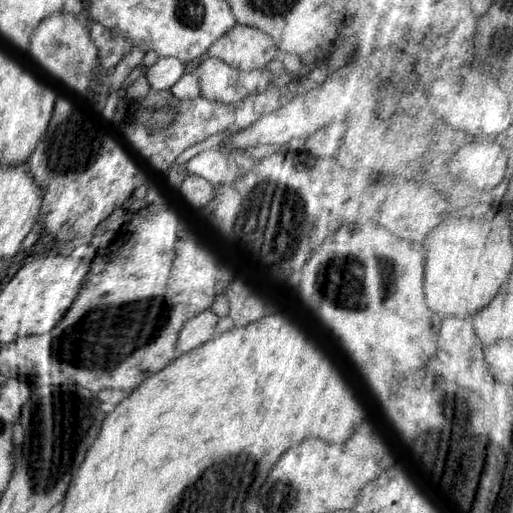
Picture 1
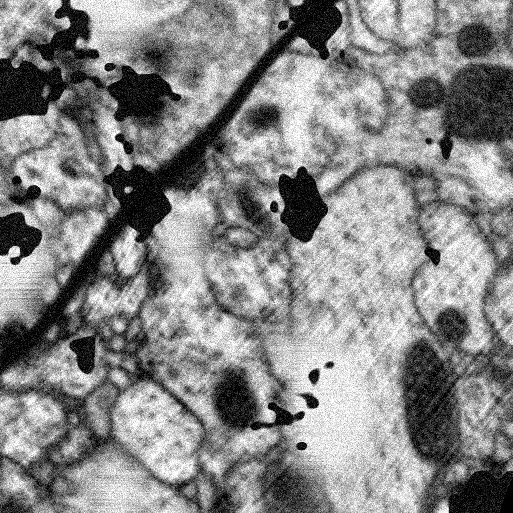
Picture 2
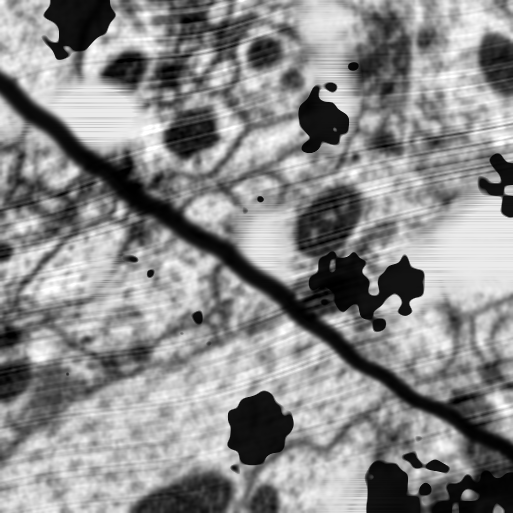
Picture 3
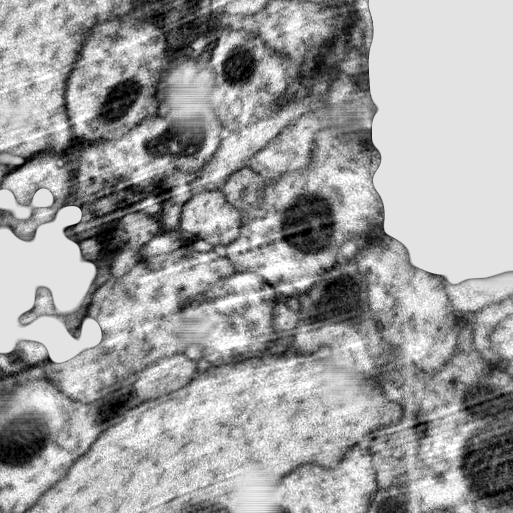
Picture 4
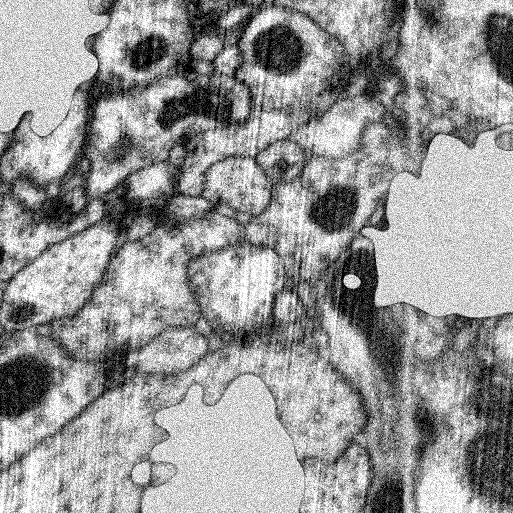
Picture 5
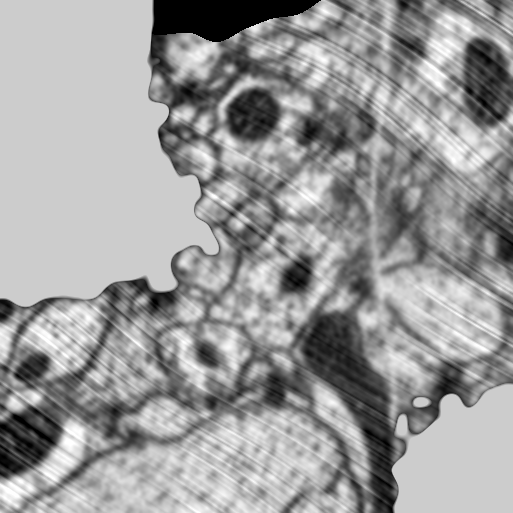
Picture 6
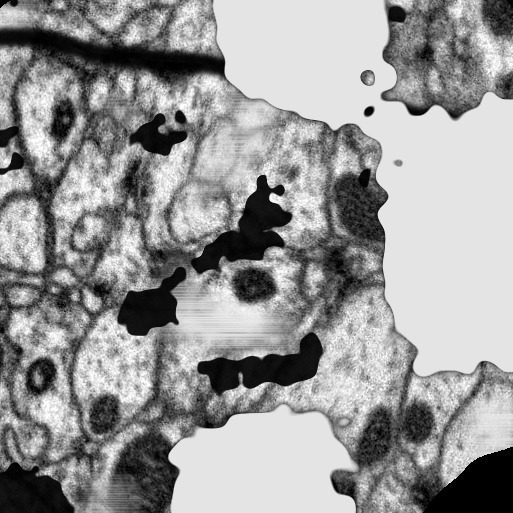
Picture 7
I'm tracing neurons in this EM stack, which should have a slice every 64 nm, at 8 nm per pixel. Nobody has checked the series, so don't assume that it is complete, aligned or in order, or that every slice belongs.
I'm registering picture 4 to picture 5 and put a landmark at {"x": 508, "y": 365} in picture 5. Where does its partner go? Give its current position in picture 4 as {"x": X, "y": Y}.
{"x": 504, "y": 365}

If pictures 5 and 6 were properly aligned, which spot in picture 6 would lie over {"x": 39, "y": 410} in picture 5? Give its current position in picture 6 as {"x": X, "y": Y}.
{"x": 29, "y": 469}

